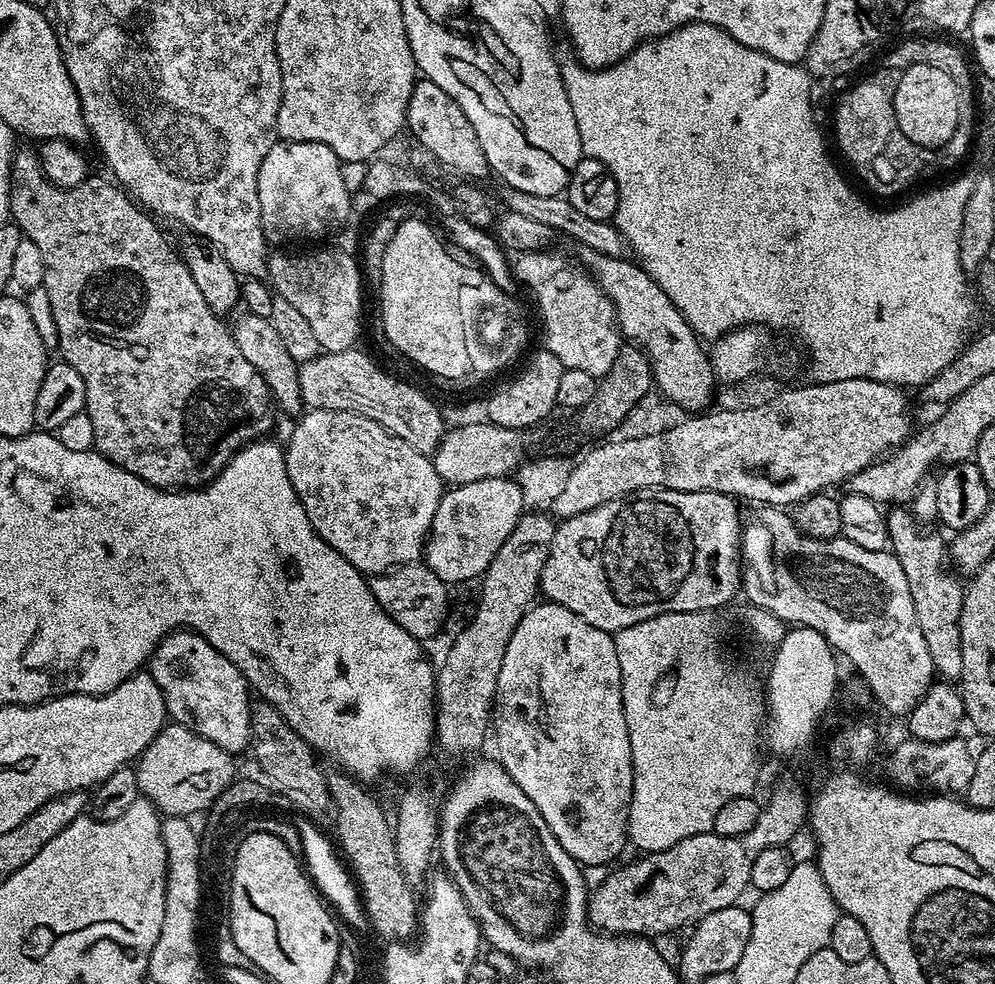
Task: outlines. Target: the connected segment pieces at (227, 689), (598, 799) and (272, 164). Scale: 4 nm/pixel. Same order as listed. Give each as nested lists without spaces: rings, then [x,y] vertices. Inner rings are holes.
[[[177,630],[165,636],[150,657],[150,671],[164,695],[167,715],[175,723],[202,734],[214,746],[239,754],[247,753],[252,739],[252,705],[248,679],[197,632]]]
[[[536,602],[524,613],[518,622],[514,634],[510,634],[510,642],[506,646],[506,654],[502,654],[502,670],[498,670],[496,679],[496,698],[490,713],[490,728],[496,732],[496,752],[500,765],[522,786],[522,794],[534,802],[534,806],[542,814],[546,826],[558,838],[562,850],[570,854],[581,866],[596,868],[599,864],[611,865],[616,855],[629,843],[628,838],[628,807],[632,801],[632,787],[634,786],[634,762],[630,750],[630,730],[626,730],[624,717],[624,703],[622,702],[622,670],[618,666],[618,652],[613,633],[598,630],[574,610],[566,610],[566,606],[551,602]]]
[[[277,139],[258,170],[260,223],[269,241],[291,236],[320,236],[327,228],[349,219],[352,192],[343,180],[342,162],[322,142]]]

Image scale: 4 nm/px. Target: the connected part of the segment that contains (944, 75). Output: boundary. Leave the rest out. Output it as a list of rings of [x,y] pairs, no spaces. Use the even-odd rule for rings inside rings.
[[[909,64],[899,73],[894,94],[894,114],[900,133],[924,148],[948,144],[958,126],[958,86],[946,69],[936,64]]]

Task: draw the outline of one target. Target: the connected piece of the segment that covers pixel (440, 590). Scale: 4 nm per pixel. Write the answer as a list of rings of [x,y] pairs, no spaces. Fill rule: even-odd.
[[[417,562],[394,568],[391,572],[376,574],[371,577],[370,587],[374,598],[389,616],[405,628],[411,636],[425,638],[432,636],[440,628],[440,623],[448,616],[449,585],[444,584],[427,566]]]

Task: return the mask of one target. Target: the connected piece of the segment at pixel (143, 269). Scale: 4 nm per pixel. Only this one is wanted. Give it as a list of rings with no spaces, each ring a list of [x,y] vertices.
[[[32,162],[32,164],[24,164],[15,169],[12,173],[12,215],[11,219],[20,228],[23,235],[30,242],[34,242],[34,246],[38,246],[38,250],[42,250],[42,262],[44,263],[44,279],[42,287],[46,290],[46,294],[50,294],[50,307],[54,309],[54,323],[58,326],[58,352],[61,352],[63,363],[74,366],[74,370],[78,370],[78,374],[82,374],[82,382],[86,382],[86,402],[84,403],[84,411],[88,413],[90,422],[94,422],[94,448],[100,455],[106,457],[110,462],[114,462],[118,466],[122,466],[122,470],[126,470],[130,474],[134,474],[138,478],[142,478],[147,484],[153,484],[156,488],[166,488],[169,490],[195,490],[204,487],[212,480],[216,479],[221,470],[232,461],[233,456],[236,455],[240,449],[248,444],[255,444],[257,440],[263,440],[269,435],[268,432],[272,428],[272,410],[274,411],[273,395],[269,391],[266,381],[264,381],[263,374],[255,369],[254,366],[246,360],[245,355],[238,348],[238,343],[235,342],[233,336],[233,329],[227,324],[224,325],[221,317],[209,306],[206,298],[202,298],[202,290],[198,290],[198,282],[194,282],[194,278],[190,274],[190,270],[184,265],[184,257],[179,251],[172,249],[172,244],[166,237],[160,233],[160,228],[123,192],[119,183],[113,182],[111,184],[108,180],[103,180],[102,177],[96,174],[89,175],[84,183],[74,186],[73,188],[56,188],[44,176],[44,172],[40,169],[39,163]]]

